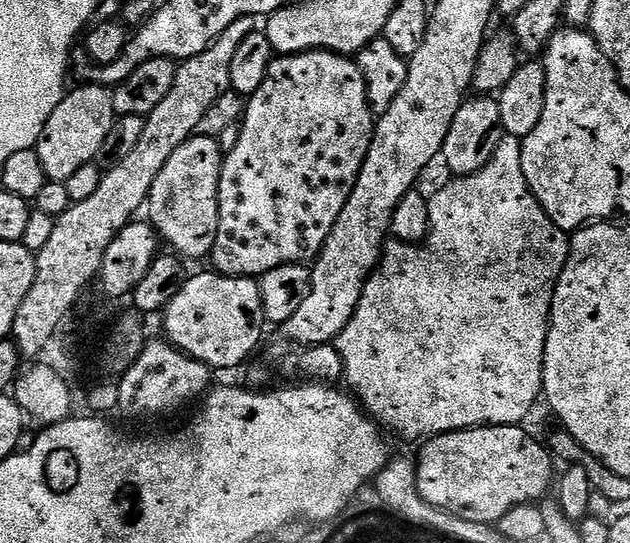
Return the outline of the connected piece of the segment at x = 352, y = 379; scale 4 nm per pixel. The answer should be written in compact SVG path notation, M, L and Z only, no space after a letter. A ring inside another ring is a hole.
M504 136L502 143L497 147L497 151L493 155L493 159L485 168L468 177L455 177L454 179L451 179L451 182L449 182L444 189L437 190L433 195L430 194L429 219L431 220L431 231L427 235L427 240L422 243L392 240L390 244L384 248L383 256L379 258L379 265L375 268L375 272L372 273L371 278L365 283L365 291L357 303L357 311L353 311L353 319L349 319L345 331L341 331L341 335L335 338L333 342L335 350L339 352L341 359L343 360L343 376L346 384L351 384L351 386L349 386L350 392L354 394L364 410L366 410L366 412L370 414L370 416L374 418L384 430L390 431L390 429L392 429L393 432L400 433L400 435L407 441L416 441L416 443L419 443L424 439L439 437L443 433L452 433L453 431L461 431L462 429L475 429L477 426L507 426L520 424L525 415L527 415L529 409L531 409L531 406L533 406L538 395L543 392L543 382L537 378L540 378L543 373L545 343L547 342L548 327L551 320L553 295L555 294L561 271L567 262L567 256L571 250L571 242L568 234L564 233L561 227L557 227L557 223L553 223L553 219L549 219L549 215L543 210L541 203L537 203L537 199L533 195L533 191L525 179L525 171L521 171L522 150L523 142L520 138ZM533 377L537 379L535 380L535 383L530 381Z

